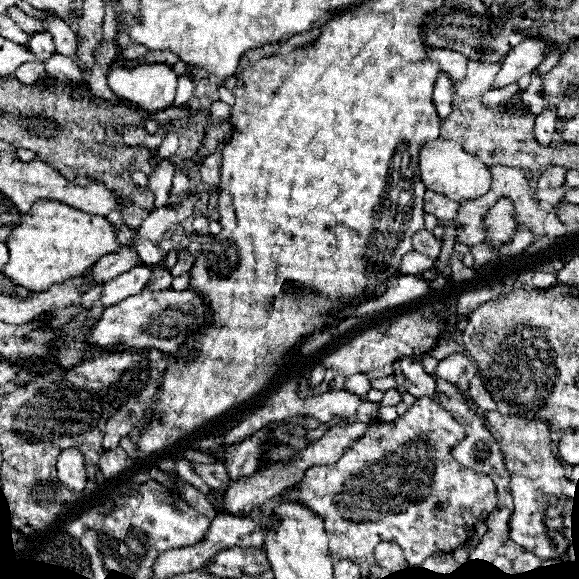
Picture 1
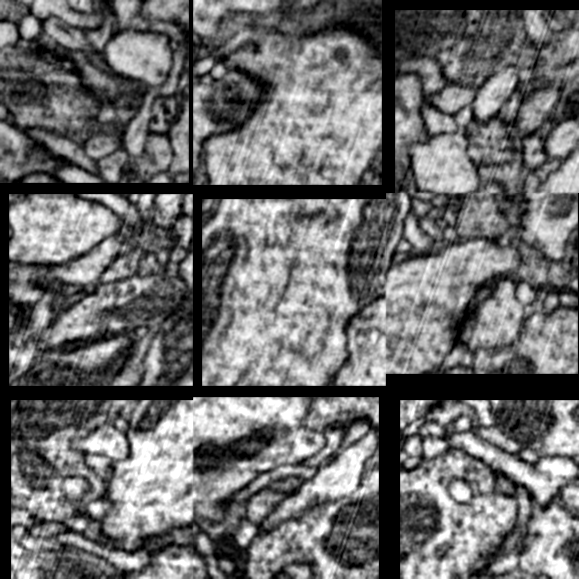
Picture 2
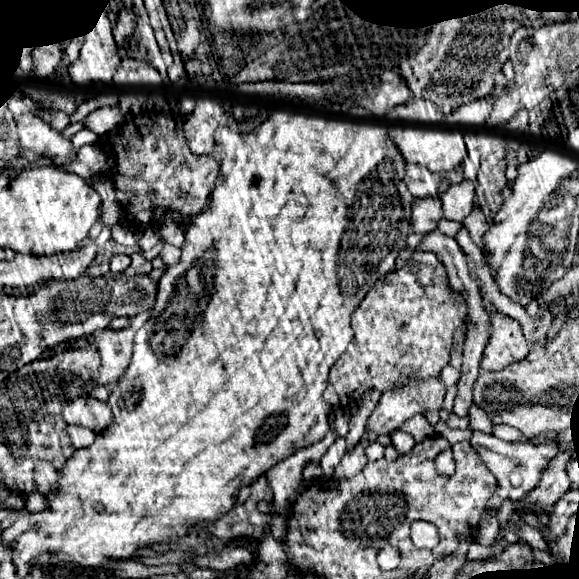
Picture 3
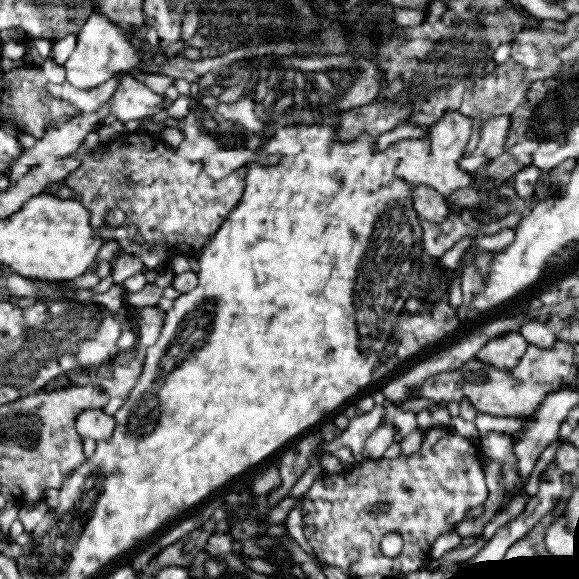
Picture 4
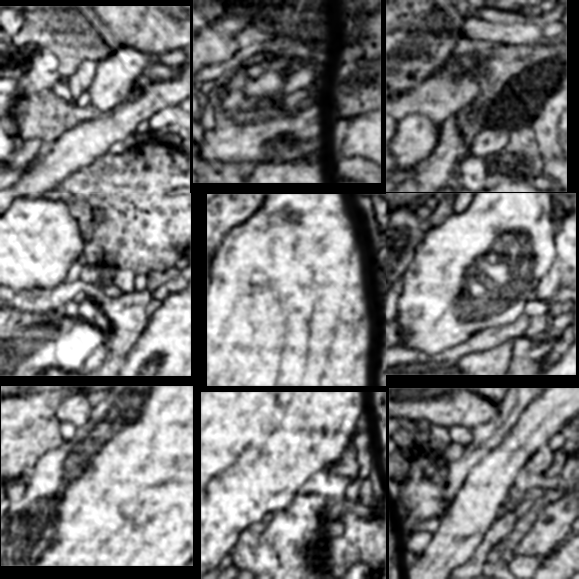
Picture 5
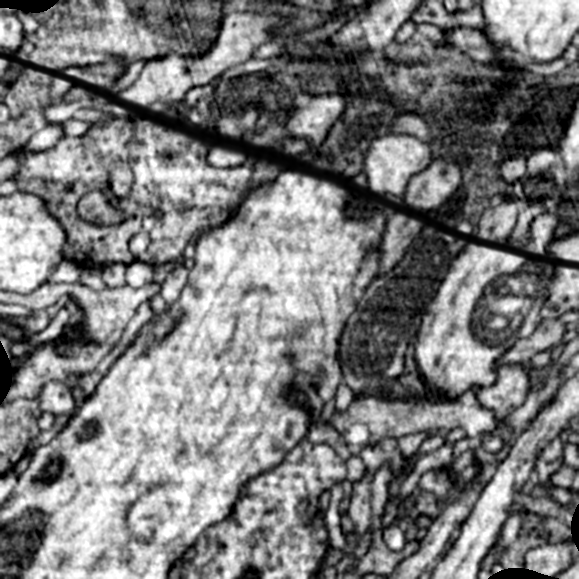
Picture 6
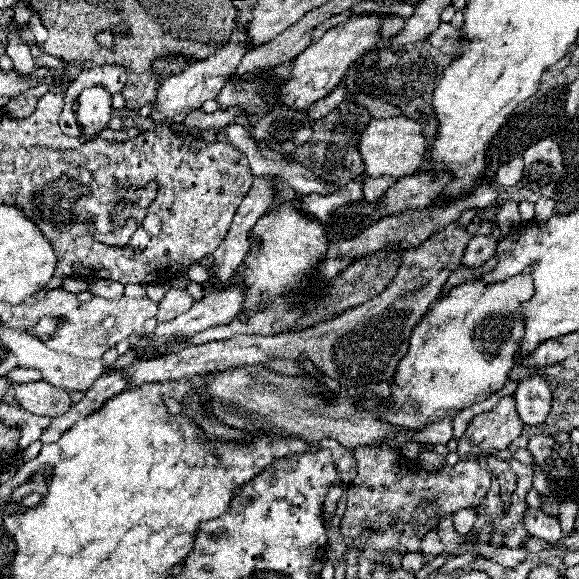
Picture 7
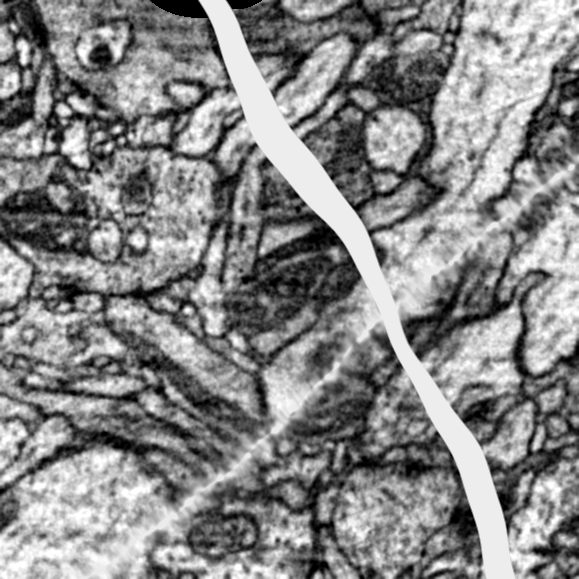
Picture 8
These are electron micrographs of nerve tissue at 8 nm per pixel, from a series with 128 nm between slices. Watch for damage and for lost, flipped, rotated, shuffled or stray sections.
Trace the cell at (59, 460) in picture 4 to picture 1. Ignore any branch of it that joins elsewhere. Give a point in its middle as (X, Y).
(68, 409)

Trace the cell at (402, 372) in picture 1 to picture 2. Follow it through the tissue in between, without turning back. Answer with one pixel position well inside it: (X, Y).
(543, 480)

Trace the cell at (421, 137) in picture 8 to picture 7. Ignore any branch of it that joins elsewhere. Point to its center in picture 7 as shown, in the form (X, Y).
(395, 147)

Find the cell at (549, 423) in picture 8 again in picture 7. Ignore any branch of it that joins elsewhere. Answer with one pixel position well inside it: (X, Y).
(541, 445)

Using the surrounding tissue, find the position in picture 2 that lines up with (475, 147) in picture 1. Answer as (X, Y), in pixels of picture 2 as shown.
(470, 149)

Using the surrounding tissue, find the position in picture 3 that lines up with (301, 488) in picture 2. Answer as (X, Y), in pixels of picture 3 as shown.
(309, 471)

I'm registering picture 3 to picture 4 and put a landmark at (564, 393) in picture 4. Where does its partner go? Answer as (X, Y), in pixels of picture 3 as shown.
(565, 409)

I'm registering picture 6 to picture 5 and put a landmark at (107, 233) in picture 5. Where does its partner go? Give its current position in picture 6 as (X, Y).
(102, 222)

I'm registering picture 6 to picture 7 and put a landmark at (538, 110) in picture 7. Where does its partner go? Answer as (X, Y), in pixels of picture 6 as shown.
(535, 119)

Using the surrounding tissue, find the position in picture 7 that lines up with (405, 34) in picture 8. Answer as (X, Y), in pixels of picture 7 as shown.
(392, 38)

